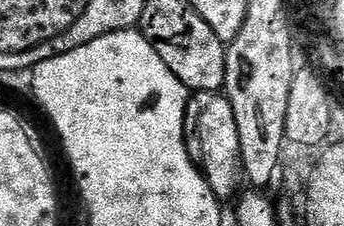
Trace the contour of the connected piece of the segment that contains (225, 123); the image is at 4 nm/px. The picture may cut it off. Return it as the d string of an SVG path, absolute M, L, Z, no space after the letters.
M197 91L188 98L183 138L187 140L187 151L205 177L209 189L213 189L220 201L231 198L234 200L244 186L245 176L237 121L234 120L233 106L225 94L217 91Z

